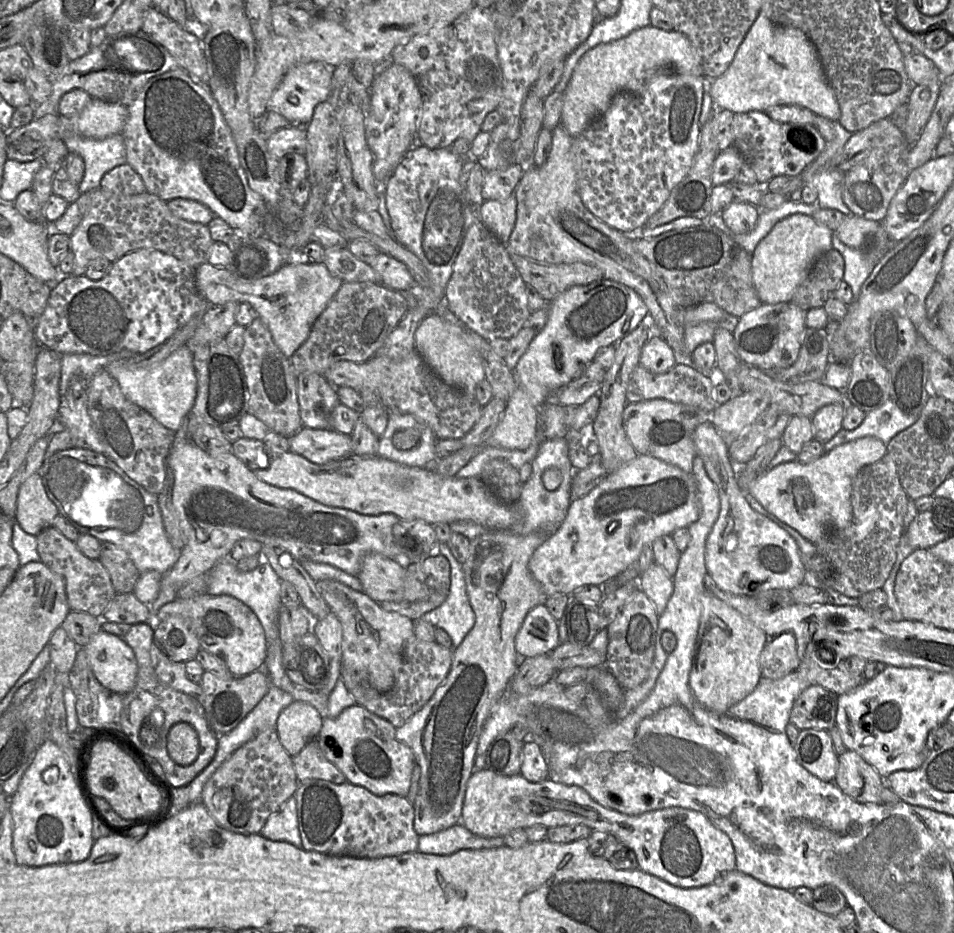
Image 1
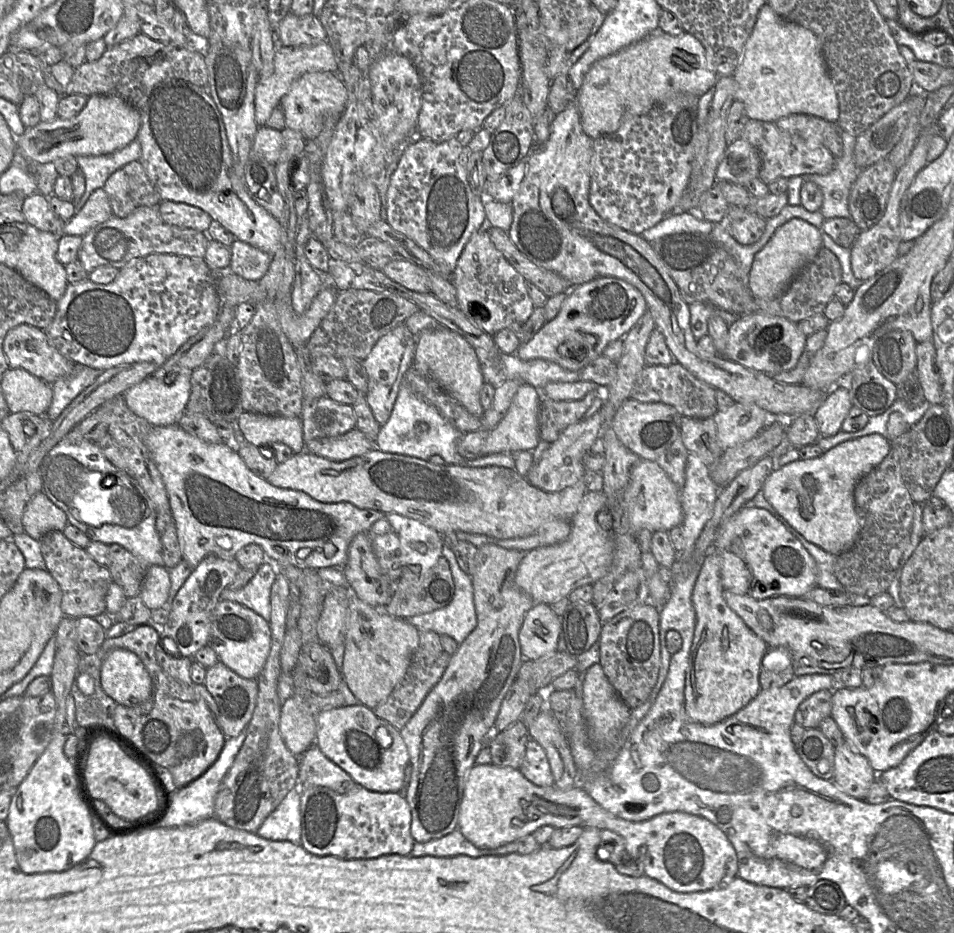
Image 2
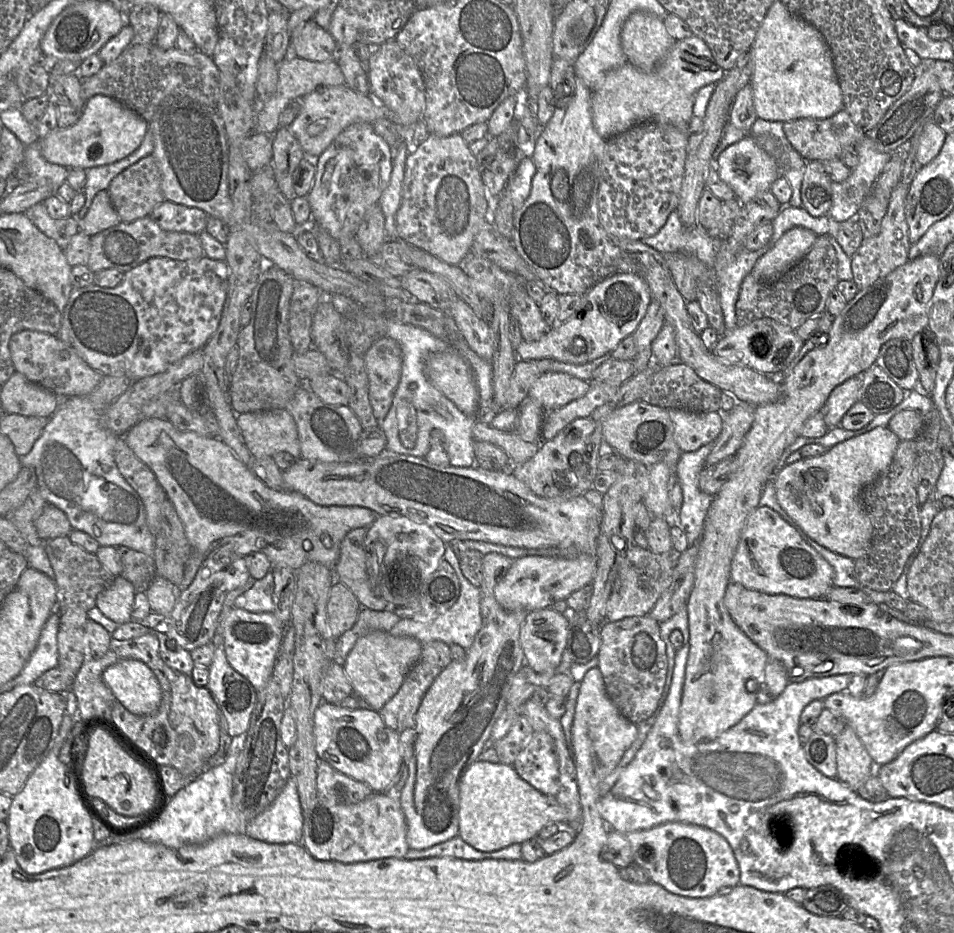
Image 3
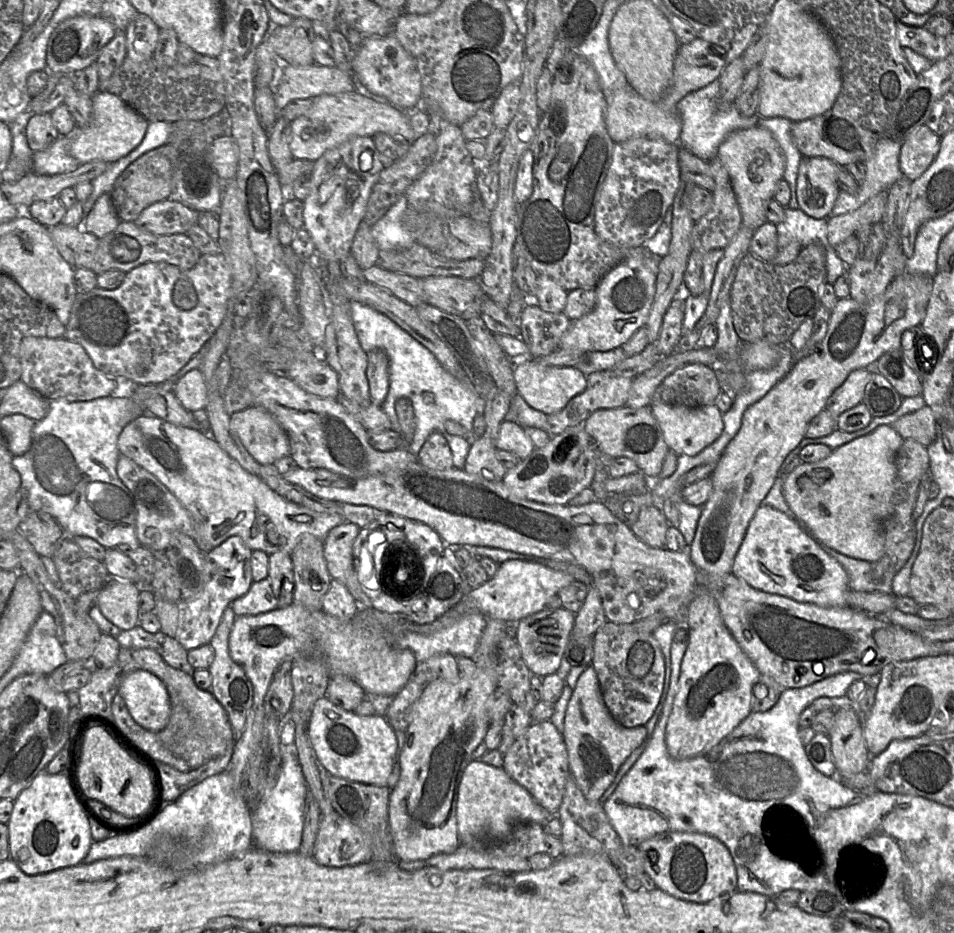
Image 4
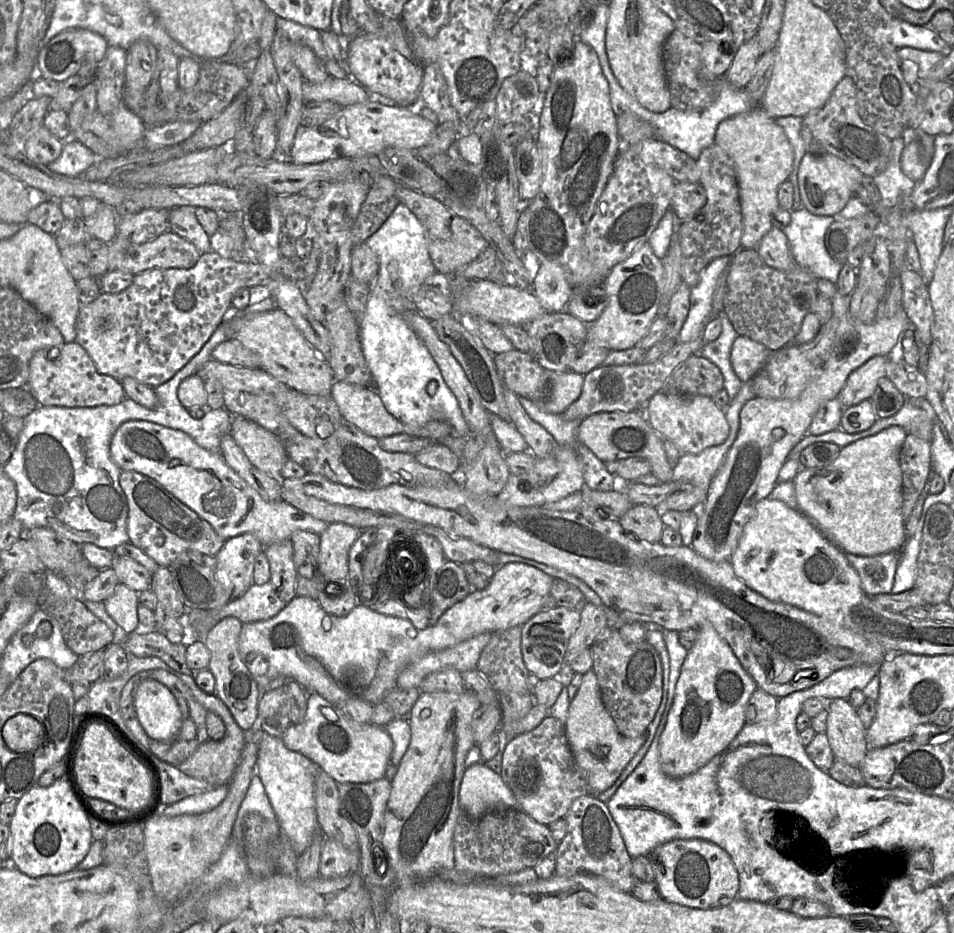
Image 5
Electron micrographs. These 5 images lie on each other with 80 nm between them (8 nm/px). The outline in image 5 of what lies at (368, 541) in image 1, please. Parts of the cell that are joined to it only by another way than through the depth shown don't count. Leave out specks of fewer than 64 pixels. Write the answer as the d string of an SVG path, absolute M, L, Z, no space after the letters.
M130 420L121 424L110 442L110 456L121 470L135 471L146 475L171 492L179 501L206 520L222 539L229 539L244 533L251 533L259 539L264 548L283 540L290 540L292 534L303 530L319 536L329 523L314 518L292 506L283 499L267 501L242 479L224 460L220 452L212 452L199 446L187 433L144 420Z

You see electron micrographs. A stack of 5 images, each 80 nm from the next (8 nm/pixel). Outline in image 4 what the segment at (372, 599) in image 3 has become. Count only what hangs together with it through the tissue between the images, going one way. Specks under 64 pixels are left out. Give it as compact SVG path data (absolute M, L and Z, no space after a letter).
M351 522L334 527L323 541L323 553L331 577L348 588L360 608L371 608L371 599L359 582L353 563L353 544L360 529Z

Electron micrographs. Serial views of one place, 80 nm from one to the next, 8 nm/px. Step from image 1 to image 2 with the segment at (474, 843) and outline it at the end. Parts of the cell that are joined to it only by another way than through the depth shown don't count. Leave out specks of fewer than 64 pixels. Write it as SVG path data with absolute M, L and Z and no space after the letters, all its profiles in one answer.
M457 828L450 834L427 842L415 842L410 853L411 856L451 857L467 855L481 857L487 855L507 855L517 852L515 842L510 842L497 848L478 848L468 841Z

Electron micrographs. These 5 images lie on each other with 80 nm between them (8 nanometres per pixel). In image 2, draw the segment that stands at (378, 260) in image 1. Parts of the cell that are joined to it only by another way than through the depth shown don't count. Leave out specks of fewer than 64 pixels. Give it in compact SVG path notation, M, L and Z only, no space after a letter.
M395 259L382 270L392 281L417 293L430 293L426 271L406 259Z

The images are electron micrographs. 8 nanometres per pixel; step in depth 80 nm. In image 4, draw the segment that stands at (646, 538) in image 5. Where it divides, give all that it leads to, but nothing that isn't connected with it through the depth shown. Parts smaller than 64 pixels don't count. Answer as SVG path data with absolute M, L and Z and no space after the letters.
M652 505L642 507L637 521L630 526L630 529L646 545L664 548L669 526L661 509Z

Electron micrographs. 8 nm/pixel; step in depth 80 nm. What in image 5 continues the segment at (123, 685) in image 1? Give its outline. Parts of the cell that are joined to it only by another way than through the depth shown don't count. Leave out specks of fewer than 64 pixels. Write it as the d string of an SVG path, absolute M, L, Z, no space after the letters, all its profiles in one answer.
M142 680L134 695L137 719L149 738L169 741L182 727L179 705L167 687L157 680Z

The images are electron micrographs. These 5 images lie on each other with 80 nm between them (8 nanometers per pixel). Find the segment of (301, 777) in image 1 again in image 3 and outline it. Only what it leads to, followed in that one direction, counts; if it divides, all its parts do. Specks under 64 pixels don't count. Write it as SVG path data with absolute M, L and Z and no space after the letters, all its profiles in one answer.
M319 757L317 759L316 785L318 795L340 805L359 803L374 793L365 783L339 772Z

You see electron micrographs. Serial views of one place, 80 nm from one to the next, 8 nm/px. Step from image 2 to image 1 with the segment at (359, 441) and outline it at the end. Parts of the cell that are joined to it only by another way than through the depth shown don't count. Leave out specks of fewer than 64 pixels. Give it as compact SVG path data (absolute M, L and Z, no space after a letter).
M303 426L287 438L290 452L317 464L341 459L352 453L351 436L334 430L311 429Z

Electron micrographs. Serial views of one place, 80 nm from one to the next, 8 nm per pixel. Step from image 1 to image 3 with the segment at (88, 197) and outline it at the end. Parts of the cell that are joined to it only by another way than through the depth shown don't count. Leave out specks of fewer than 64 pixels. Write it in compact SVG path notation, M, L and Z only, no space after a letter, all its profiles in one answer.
M148 215L133 222L120 222L90 236L90 255L87 267L94 273L105 269L117 269L125 273L153 257L187 261L202 256L205 255L198 234L165 231Z

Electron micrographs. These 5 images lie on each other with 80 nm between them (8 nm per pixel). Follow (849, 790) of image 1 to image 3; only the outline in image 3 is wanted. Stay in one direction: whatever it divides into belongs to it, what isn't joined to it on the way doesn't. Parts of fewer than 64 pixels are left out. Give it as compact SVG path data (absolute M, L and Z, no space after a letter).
M846 725L835 738L837 779L854 791L871 775L875 764L854 729Z

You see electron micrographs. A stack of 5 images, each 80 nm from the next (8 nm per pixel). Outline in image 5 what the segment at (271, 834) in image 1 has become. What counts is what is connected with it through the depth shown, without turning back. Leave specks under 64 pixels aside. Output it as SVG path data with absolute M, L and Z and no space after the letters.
M263 734L258 749L255 773L263 783L281 829L298 855L310 845L319 828L309 763L310 760L303 754L288 749L282 738Z

